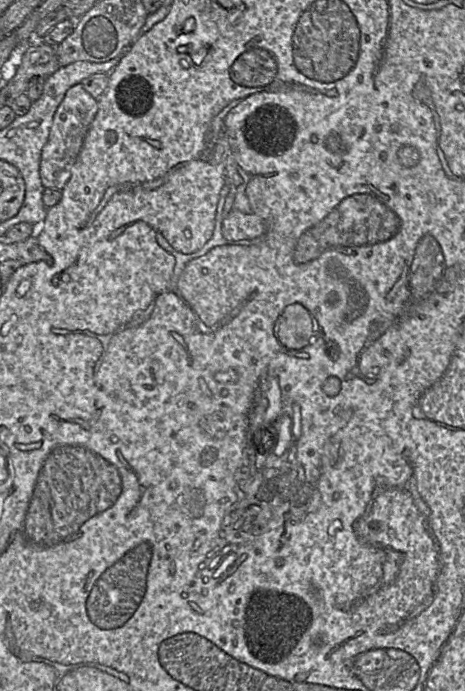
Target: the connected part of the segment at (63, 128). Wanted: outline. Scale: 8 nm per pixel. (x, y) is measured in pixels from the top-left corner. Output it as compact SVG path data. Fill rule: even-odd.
M81 83L67 90L54 114L48 141L41 152L39 171L44 188L62 190L65 187L97 111L98 100L91 96Z

